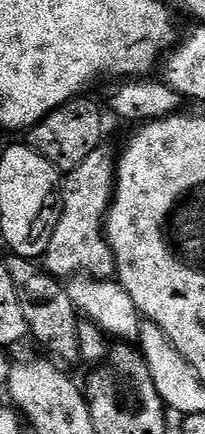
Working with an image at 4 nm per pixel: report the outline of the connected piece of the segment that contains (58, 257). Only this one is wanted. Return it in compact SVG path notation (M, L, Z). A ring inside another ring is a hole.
M108 146L91 150L91 155L75 170L64 173L61 186L61 217L51 246L43 257L46 272L58 278L72 278L78 274L92 276L94 280L112 280L115 276L113 252L105 239L105 218L113 202L113 189L117 182L119 156Z

